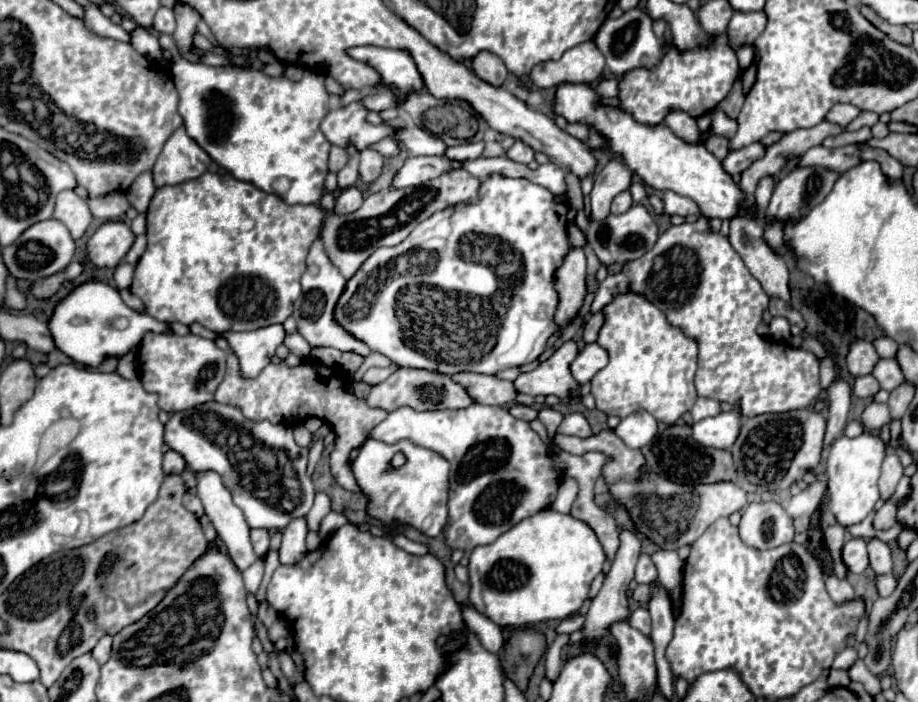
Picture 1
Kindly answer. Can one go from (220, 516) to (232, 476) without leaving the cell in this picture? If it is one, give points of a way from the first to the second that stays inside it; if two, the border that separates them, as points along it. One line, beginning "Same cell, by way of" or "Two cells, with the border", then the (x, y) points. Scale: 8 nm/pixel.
Two cells, with the border (195, 473), (204, 472), (206, 469), (218, 472), (225, 488), (231, 493), (235, 504), (243, 511), (245, 520), (247, 520), (247, 524), (252, 529)

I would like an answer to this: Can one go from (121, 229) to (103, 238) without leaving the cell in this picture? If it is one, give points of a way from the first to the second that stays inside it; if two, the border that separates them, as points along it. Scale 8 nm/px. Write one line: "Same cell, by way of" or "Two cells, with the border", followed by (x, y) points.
Same cell, by way of (112, 232)

